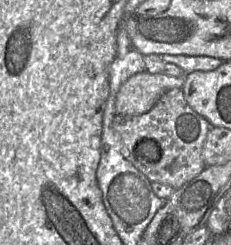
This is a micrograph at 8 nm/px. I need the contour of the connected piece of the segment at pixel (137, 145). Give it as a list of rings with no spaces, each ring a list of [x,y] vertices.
[[[179,88],[162,94],[147,113],[116,114],[113,128],[121,137],[125,157],[151,183],[159,182],[178,189],[196,178],[206,167],[202,149],[211,125],[191,108]]]

